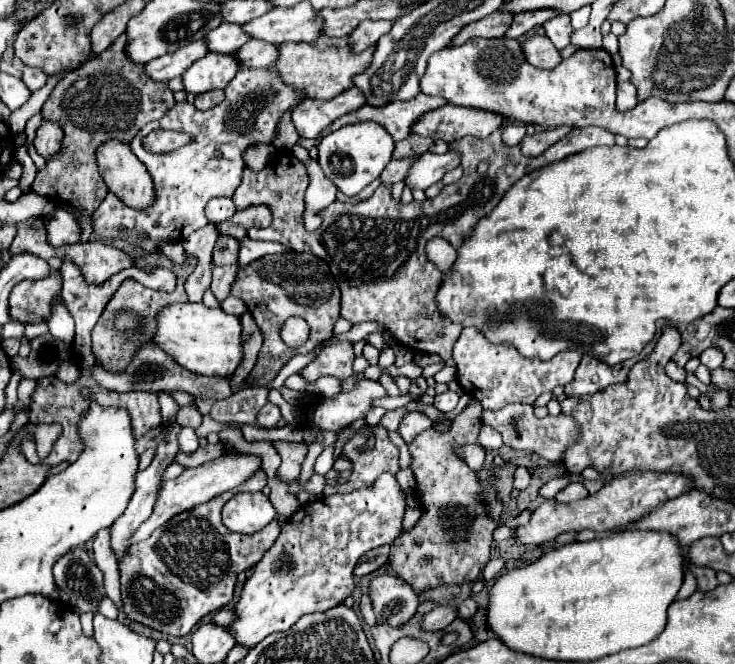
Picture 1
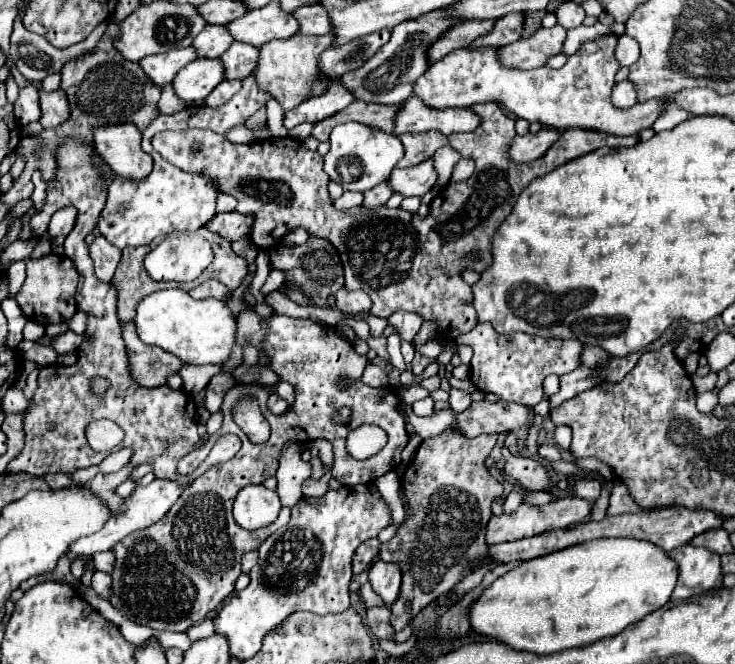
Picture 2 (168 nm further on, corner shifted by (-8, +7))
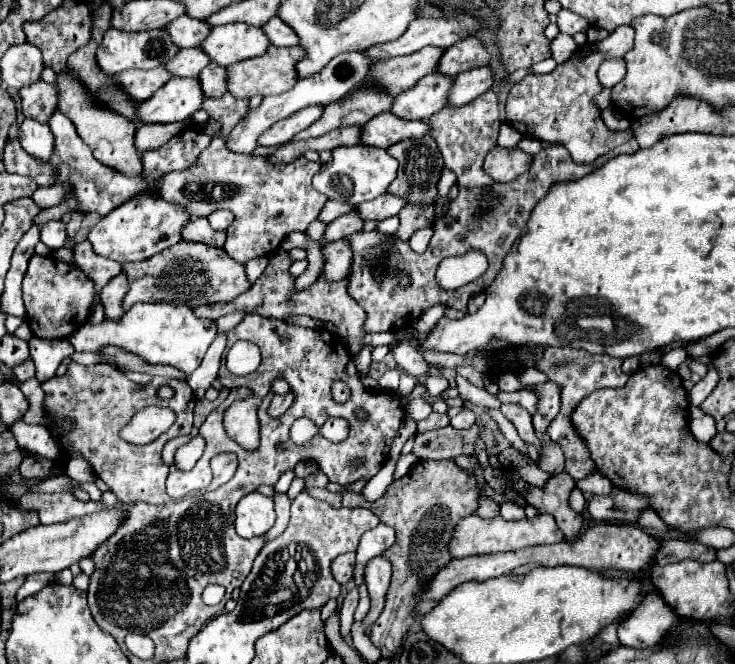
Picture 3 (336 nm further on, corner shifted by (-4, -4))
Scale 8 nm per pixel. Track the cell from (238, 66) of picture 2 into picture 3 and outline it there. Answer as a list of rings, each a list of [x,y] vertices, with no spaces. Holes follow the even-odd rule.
[[[209,64],[199,74],[199,82],[205,96],[223,96],[227,92],[227,68],[219,68],[219,64]]]

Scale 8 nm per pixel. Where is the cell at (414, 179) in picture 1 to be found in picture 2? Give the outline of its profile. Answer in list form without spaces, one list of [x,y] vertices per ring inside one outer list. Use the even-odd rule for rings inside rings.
[[[427,161],[423,165],[417,165],[415,169],[393,169],[389,177],[389,185],[393,193],[399,193],[403,197],[423,197],[437,181],[437,173],[433,169],[433,161]]]

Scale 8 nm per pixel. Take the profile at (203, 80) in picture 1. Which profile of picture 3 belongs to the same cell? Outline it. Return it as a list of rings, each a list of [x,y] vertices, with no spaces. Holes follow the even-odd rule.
[[[171,78],[159,92],[145,100],[139,108],[139,118],[147,122],[181,122],[191,118],[203,104],[199,78]]]

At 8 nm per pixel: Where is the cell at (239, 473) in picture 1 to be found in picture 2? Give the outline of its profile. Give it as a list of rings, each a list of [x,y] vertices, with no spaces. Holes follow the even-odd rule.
[[[155,479],[151,485],[147,485],[147,487],[137,487],[137,489],[125,499],[125,511],[123,511],[123,513],[111,513],[101,531],[77,539],[75,543],[69,545],[67,553],[73,555],[73,557],[89,557],[89,555],[93,555],[93,553],[97,553],[97,551],[107,551],[107,549],[111,549],[111,547],[113,547],[115,543],[119,543],[127,533],[137,531],[137,529],[145,529],[147,525],[153,525],[155,521],[159,521],[159,519],[171,509],[171,505],[177,501],[179,493],[181,493],[185,487],[187,487],[187,485],[179,485],[179,483],[175,483],[175,481],[157,481],[157,479]]]

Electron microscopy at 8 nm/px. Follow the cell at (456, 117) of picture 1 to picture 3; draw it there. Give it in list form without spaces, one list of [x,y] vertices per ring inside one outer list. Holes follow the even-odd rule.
[[[383,112],[361,128],[361,144],[375,148],[391,148],[401,140],[419,138],[423,134],[431,134],[429,122],[419,122],[419,120],[411,122],[399,116],[395,118],[395,114],[391,112]]]

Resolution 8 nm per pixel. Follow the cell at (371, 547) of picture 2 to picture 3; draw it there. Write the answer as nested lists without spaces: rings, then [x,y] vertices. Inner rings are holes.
[[[347,552],[343,556],[337,556],[333,562],[333,576],[339,584],[347,584],[349,580],[353,580],[353,572],[355,572],[355,552]]]

